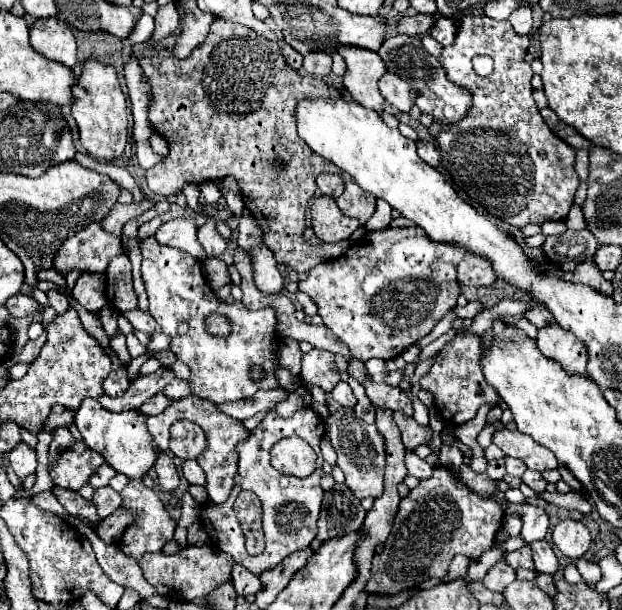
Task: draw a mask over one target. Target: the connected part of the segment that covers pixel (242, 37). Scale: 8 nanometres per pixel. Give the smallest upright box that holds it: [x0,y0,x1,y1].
[138,19,376,273]

